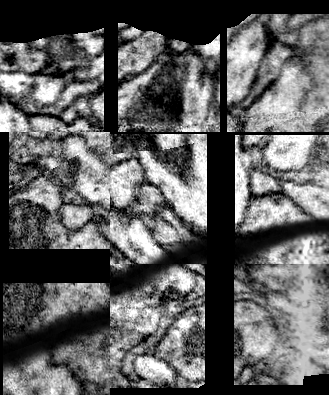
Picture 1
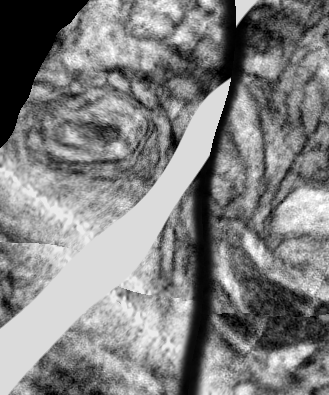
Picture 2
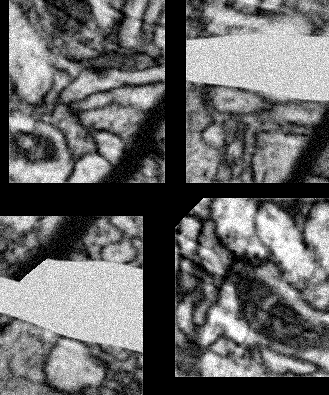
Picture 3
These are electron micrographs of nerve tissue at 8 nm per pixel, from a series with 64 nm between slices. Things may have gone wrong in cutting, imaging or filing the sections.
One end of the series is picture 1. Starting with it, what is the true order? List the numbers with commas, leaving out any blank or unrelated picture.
1, 2, 3

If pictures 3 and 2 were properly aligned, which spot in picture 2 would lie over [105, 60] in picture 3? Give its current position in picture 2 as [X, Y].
[296, 137]

